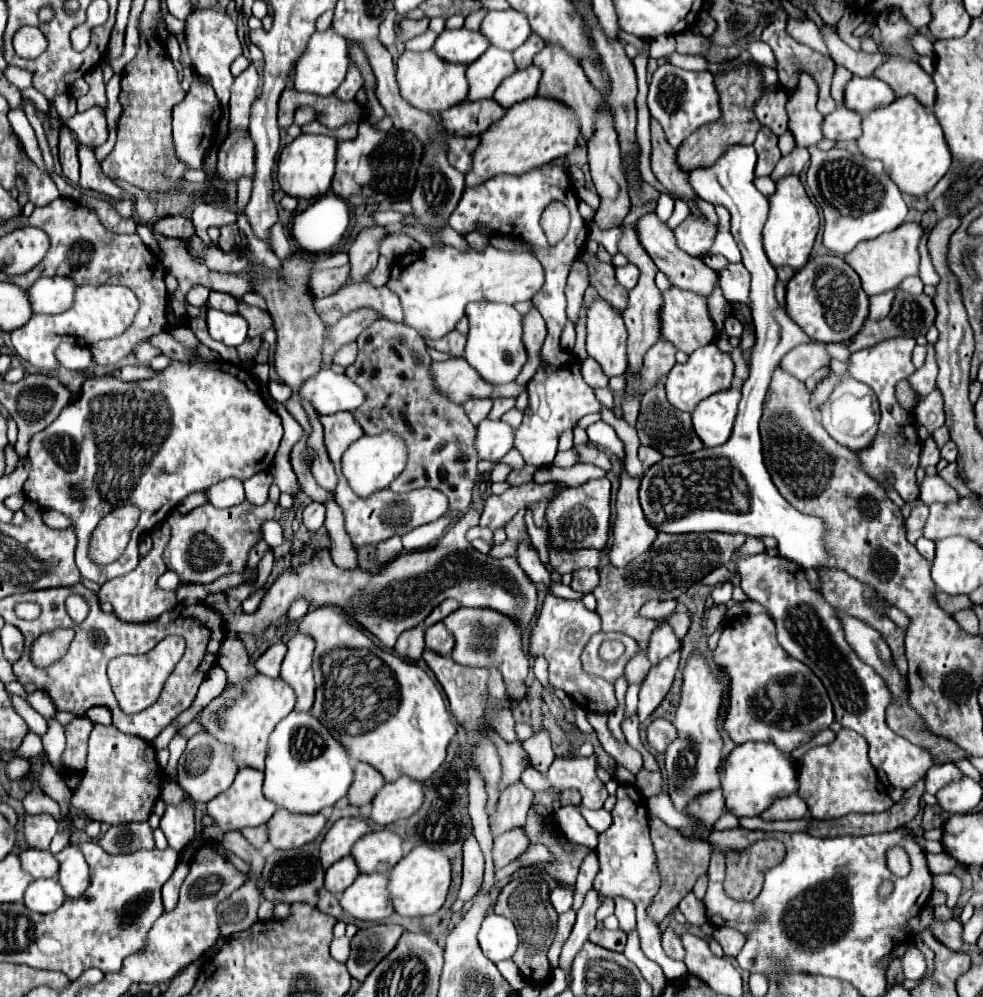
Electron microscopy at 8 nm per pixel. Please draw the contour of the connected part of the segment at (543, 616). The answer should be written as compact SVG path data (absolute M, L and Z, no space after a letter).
M552 593L546 595L538 621L530 633L530 655L544 655L550 663L550 685L562 689L572 701L576 701L586 713L614 713L618 701L614 697L614 685L598 675L590 675L582 669L580 655L590 637L601 630L601 620L594 611L588 611L580 601L568 601Z

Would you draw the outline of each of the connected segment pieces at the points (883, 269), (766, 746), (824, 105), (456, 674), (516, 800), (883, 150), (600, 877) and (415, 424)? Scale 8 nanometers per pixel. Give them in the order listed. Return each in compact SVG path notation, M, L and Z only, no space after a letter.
M904 223L900 225L900 229L894 229L892 233L884 233L872 241L862 241L860 245L856 245L852 253L846 255L846 261L860 275L862 289L868 293L868 297L896 289L896 285L902 279L910 275L918 275L918 267L920 267L918 245L922 235L924 235L924 227L920 223Z
M742 743L738 745L728 759L720 765L720 783L726 797L726 809L736 817L756 817L768 809L774 799L796 793L798 773L790 755L780 751L772 743Z
M778 7L772 15L772 23L764 29L762 33L762 41L768 43L772 47L772 51L776 53L776 73L780 77L780 83L784 87L794 87L798 83L798 75L800 73L810 73L820 89L820 101L818 101L818 109L822 111L832 111L834 109L834 101L830 97L830 83L832 83L832 77L834 77L834 61L828 57L828 55L822 55L814 49L810 49L808 45L802 45L798 43L796 39L792 39L788 33L786 33L786 21L788 21L788 13L784 11L784 7Z
M424 649L424 655L422 659L428 663L428 667L434 671L436 679L440 681L448 701L450 701L450 711L454 715L454 719L460 723L460 725L466 725L470 727L474 733L482 729L482 705L484 705L484 685L488 681L488 671L486 669L472 669L472 667L464 667L464 665L458 665L454 663L450 657L442 657L438 653L432 653L428 649Z
M522 781L508 785L508 789L500 793L500 801L494 815L494 833L500 835L512 827L524 825L532 797L534 793Z
M912 95L898 97L888 107L880 107L862 121L862 137L858 139L858 149L868 159L880 159L886 173L898 185L898 189L912 197L922 197L934 189L934 185L948 173L952 157L944 141L942 127L934 113L924 109Z
M620 785L616 791L616 805L612 809L612 825L602 831L600 843L596 847L598 853L598 861L600 861L600 871L594 879L594 889L600 895L606 897L626 897L630 901L634 901L636 905L636 929L640 935L640 947L646 953L646 957L650 957L652 961L656 961L666 979L680 979L684 975L688 975L686 965L680 961L670 959L664 949L660 947L660 925L656 921L652 921L652 917L648 917L648 907L654 901L654 895L660 889L660 873L658 873L658 865L656 865L656 855L654 855L654 845L648 833L648 809L646 809L646 799L642 799L642 795L638 793L638 789L634 785Z
M376 319L360 333L358 359L346 369L346 375L366 391L366 401L354 411L354 417L368 435L390 429L404 437L408 445L408 465L400 477L392 481L390 489L394 493L434 487L448 497L450 509L458 509L462 515L472 501L472 489L478 477L476 465L480 457L474 447L476 427L468 421L460 403L448 401L448 397L436 389L430 365L428 345L420 333L404 323Z

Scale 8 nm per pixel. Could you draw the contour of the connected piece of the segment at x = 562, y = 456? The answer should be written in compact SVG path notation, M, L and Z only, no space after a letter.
M570 449L570 451L560 451L560 453L556 455L556 461L554 461L554 465L558 465L558 467L572 467L572 465L576 465L576 463L580 463L580 461L578 461L578 453L576 453L574 449Z

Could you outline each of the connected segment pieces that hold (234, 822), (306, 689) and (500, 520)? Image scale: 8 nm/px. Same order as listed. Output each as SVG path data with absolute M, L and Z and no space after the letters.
M242 767L232 783L230 789L226 789L224 793L220 793L220 797L214 797L212 801L208 801L208 815L216 821L214 827L204 829L204 837L212 839L212 841L222 841L222 835L226 831L234 831L234 829L244 829L244 827L258 827L262 823L268 823L268 819L272 817L272 813L276 813L276 805L272 801L268 801L262 793L262 779L264 773L252 767Z
M296 631L294 637L290 637L288 641L288 653L282 661L280 677L296 691L298 697L294 707L296 711L310 711L314 703L314 691L316 691L314 673L312 673L314 649L316 643L308 635Z
M530 481L520 487L510 487L502 495L488 495L482 517L480 517L480 525L490 527L490 529L504 527L520 509L528 507L530 503L550 497L554 493L554 489L556 489L556 483L538 485L538 483Z

